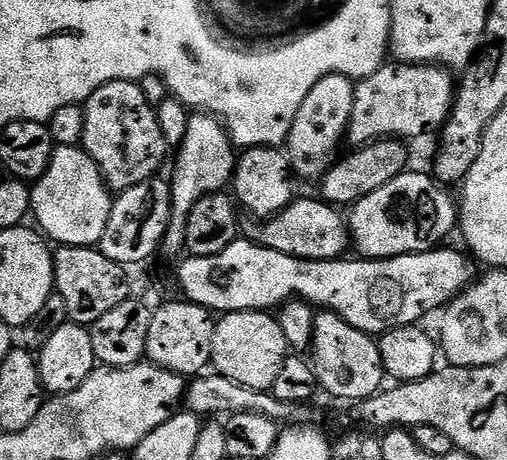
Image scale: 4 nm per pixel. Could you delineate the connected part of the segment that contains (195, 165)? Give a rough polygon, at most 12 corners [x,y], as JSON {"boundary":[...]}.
{"boundary":[[202,111],[177,146],[163,245],[185,246],[189,211],[226,190],[237,149]]}

